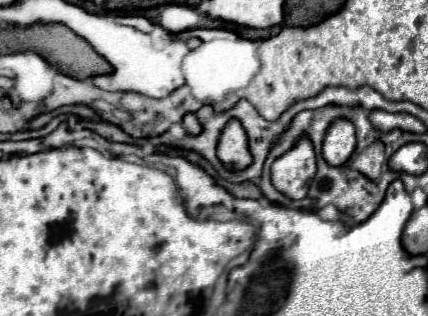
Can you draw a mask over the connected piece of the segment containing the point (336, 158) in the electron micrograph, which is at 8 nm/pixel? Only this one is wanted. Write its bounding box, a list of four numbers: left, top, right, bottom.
[323,119,355,165]

